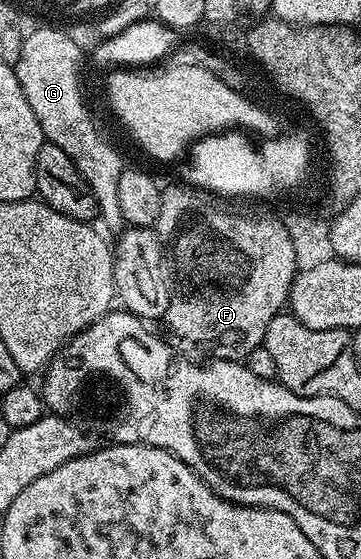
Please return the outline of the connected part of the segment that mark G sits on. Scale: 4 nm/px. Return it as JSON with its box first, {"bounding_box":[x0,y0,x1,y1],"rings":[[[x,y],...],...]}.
{"bounding_box":[17,25,126,232],"rings":[[[56,25],[44,26],[38,34],[33,34],[25,45],[21,63],[17,65],[17,79],[19,88],[23,88],[23,96],[27,96],[27,104],[31,104],[31,112],[35,112],[35,120],[39,120],[39,128],[43,132],[45,141],[63,148],[67,156],[79,168],[83,180],[91,188],[97,201],[97,213],[100,221],[105,221],[114,232],[120,231],[126,225],[123,212],[119,212],[119,176],[123,169],[121,158],[117,150],[97,131],[93,118],[89,115],[89,106],[81,95],[81,46],[69,34],[56,30]]]}

